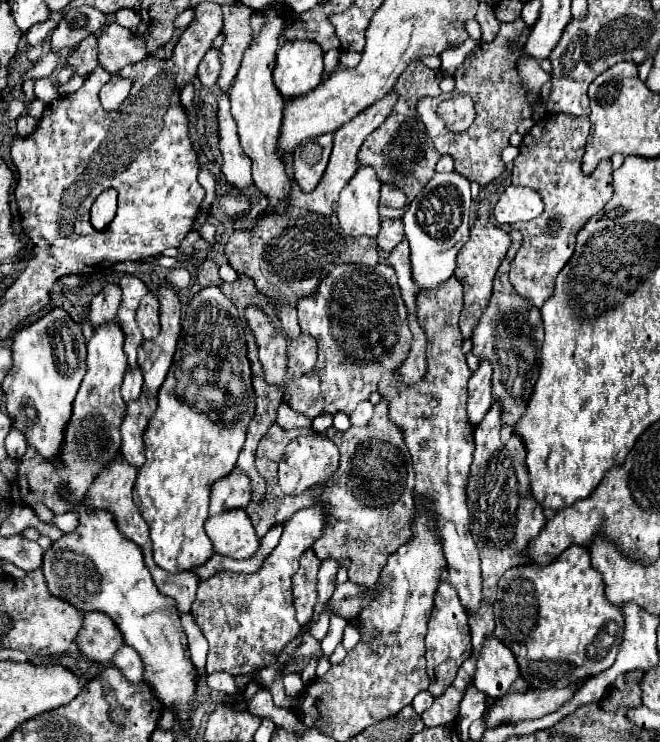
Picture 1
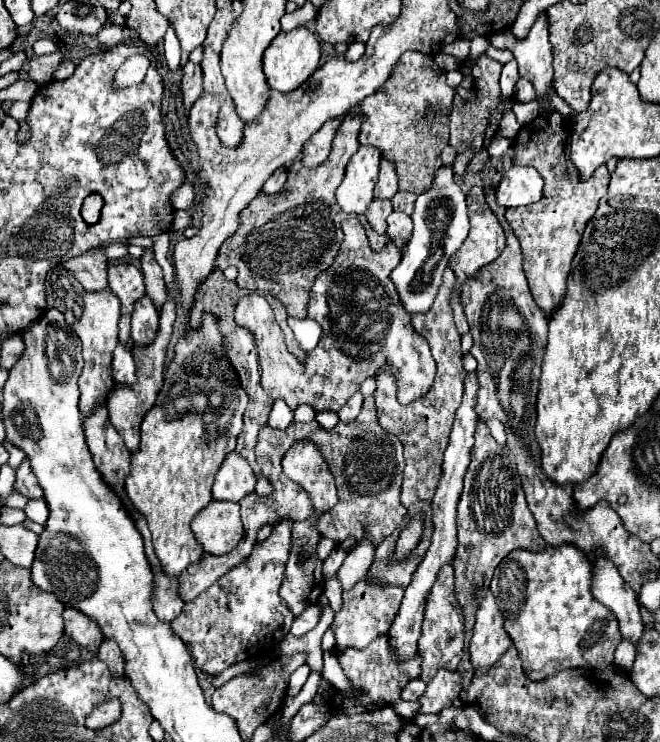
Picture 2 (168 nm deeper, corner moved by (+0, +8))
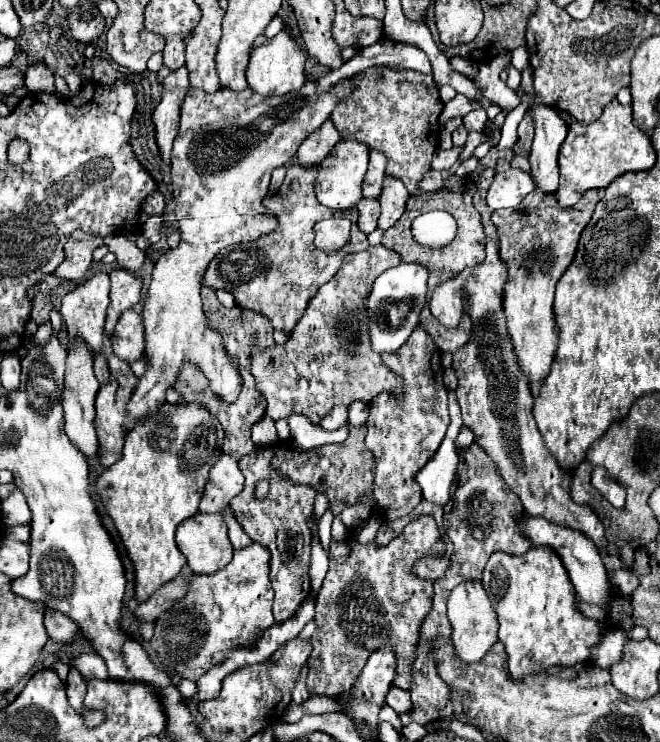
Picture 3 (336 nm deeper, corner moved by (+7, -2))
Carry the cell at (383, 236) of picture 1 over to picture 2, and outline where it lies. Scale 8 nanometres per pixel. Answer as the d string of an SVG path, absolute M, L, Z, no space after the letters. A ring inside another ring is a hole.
M373 200L369 210L367 210L367 220L371 224L371 228L377 232L377 234L385 234L385 226L387 226L387 216L393 212L391 208L391 202L389 200Z

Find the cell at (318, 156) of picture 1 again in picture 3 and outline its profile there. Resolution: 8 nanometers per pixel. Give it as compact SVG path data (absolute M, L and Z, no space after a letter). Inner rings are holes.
M326 120L326 124L322 124L322 128L318 128L318 132L312 132L298 148L298 162L302 166L314 166L318 164L332 148L334 144L340 140L340 132L334 128L332 120Z

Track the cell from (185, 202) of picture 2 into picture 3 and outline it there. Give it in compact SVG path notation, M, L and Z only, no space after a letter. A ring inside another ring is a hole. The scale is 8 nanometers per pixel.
M152 192L152 194L142 202L142 210L144 210L148 216L162 214L162 210L164 210L164 196L162 196L160 192Z

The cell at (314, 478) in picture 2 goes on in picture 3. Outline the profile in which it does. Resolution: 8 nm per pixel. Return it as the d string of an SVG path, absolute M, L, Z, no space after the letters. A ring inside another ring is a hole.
M254 448L254 452L240 458L240 470L246 478L244 490L230 500L230 508L250 536L252 542L264 544L270 550L270 582L274 588L274 618L276 622L284 622L294 616L298 606L310 596L310 580L308 580L308 564L310 564L310 532L308 532L308 516L314 510L316 490L304 484L290 484L284 476L274 476L270 472L272 450L270 448ZM260 480L268 480L270 490L266 498L256 498L256 484Z

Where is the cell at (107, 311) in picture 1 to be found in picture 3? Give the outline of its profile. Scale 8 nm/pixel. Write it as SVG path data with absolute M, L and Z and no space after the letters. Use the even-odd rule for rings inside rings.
M74 230L70 240L64 248L64 262L54 272L62 280L80 280L84 278L90 262L92 262L92 250L102 244L100 236L90 236L82 230Z

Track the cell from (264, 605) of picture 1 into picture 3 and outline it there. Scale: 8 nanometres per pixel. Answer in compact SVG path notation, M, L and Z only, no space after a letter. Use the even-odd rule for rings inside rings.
M250 544L242 550L234 550L234 558L220 572L210 576L200 576L200 574L190 576L186 596L176 600L174 606L162 616L158 616L154 622L154 636L150 640L150 646L160 666L164 670L172 670L182 678L196 682L206 670L224 660L224 652L252 644L266 628L270 628L274 624L272 616L274 590L270 588L268 562L270 562L270 552L260 544Z

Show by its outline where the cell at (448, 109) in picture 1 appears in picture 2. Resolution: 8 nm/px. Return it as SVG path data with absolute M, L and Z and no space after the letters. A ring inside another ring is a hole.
M405 52L381 90L353 108L353 112L363 114L359 142L375 146L383 158L395 164L401 190L421 194L431 186L433 172L441 166L441 150L449 140L449 118L445 118L445 112L451 110L453 96L455 90L447 84L445 72L433 62L431 54ZM429 104L441 110L437 124L427 124L423 118Z

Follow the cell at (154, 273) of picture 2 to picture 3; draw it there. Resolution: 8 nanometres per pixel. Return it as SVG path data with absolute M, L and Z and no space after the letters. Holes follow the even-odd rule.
M108 236L104 238L104 244L108 246L110 252L116 254L116 260L122 268L128 268L130 272L138 272L142 262L144 262L144 252L126 236Z

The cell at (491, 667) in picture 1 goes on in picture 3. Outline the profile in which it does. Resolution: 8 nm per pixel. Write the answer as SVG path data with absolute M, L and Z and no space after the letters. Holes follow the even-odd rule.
M470 580L464 584L458 584L450 598L448 598L448 620L452 624L452 642L462 658L462 662L478 662L484 658L484 654L490 650L494 642L498 642L498 620L496 612L492 608L492 602L484 590L484 586L478 580Z

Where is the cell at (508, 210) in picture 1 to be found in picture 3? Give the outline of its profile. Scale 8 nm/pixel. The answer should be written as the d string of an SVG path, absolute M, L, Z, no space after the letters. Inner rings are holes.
M508 168L494 176L486 202L492 210L518 208L522 204L524 196L532 190L534 190L534 182L526 172L522 172L518 168Z

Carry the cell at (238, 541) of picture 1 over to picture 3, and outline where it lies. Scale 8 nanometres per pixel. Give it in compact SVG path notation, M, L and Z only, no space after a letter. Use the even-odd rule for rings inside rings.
M198 512L198 514L186 518L184 522L180 522L180 526L176 528L176 544L178 544L178 550L186 556L188 566L196 574L214 574L218 570L222 570L232 560L232 552L234 552L228 536L226 536L226 524L220 514Z

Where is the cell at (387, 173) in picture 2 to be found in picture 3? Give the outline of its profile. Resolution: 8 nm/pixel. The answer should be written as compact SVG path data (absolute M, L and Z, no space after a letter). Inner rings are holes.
M370 150L370 164L362 182L362 194L366 198L378 198L384 176L386 176L386 156L382 156L382 152L378 150Z

